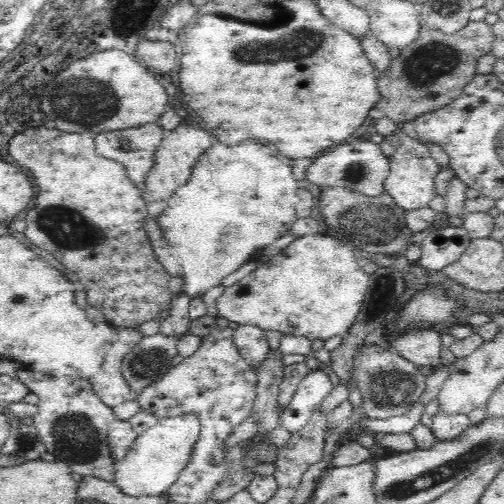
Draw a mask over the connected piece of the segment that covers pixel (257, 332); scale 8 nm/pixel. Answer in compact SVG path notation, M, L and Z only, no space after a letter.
M238 325L233 332L233 341L240 355L256 372L271 349L264 332L265 330L254 325Z

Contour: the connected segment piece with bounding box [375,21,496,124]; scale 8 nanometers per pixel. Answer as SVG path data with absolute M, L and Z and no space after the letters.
M470 21L456 34L446 34L427 25L422 25L418 40L412 41L410 46L406 46L396 58L392 59L390 68L377 78L380 100L375 104L375 107L384 112L384 117L392 118L393 122L402 124L415 120L426 112L432 112L450 104L452 100L460 96L464 85L478 74L478 60L492 52L494 40L496 40L496 34L492 32L490 24L486 24L484 21Z

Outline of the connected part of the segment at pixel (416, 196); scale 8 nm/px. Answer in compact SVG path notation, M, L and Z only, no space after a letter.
M398 130L384 137L380 143L380 149L389 162L389 175L384 181L385 193L406 211L428 207L428 202L436 196L435 176L440 170L440 165L431 157L425 143L414 140Z

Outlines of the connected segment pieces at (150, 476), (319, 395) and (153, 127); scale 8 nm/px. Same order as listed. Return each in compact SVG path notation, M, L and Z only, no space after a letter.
M182 414L160 419L137 435L124 459L118 463L115 486L129 496L161 496L169 492L186 470L201 431L197 414Z
M316 369L300 381L290 404L280 414L280 424L291 434L304 428L317 406L334 389L326 372Z
M157 122L99 132L95 135L96 154L123 164L130 180L140 184L156 162L156 150L165 133Z

